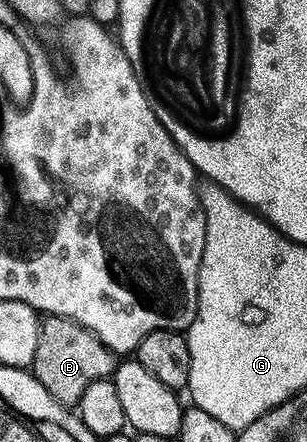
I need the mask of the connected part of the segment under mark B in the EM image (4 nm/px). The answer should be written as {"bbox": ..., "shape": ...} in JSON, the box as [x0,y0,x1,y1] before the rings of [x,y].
{"bbox":[32,315,116,405],"shape":[[[47,315],[39,323],[32,371],[40,386],[44,386],[44,390],[48,390],[48,394],[52,394],[60,404],[78,405],[84,390],[88,390],[92,382],[113,377],[115,367],[116,353],[76,321]]]}

